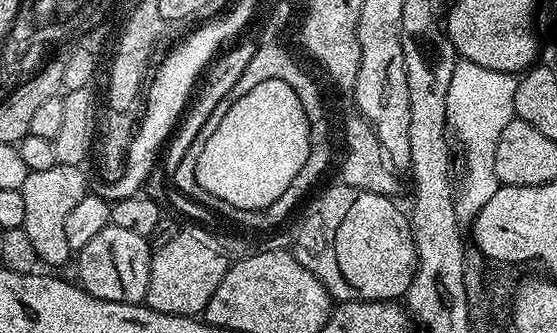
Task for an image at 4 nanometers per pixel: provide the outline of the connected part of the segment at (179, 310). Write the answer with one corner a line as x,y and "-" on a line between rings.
194,227
181,228
166,247
153,252
150,283
143,304
166,315
196,317
203,314
206,303
210,303
210,295
218,291
218,283
222,283
222,275
226,275
229,264
228,260
204,244
200,236
195,235

